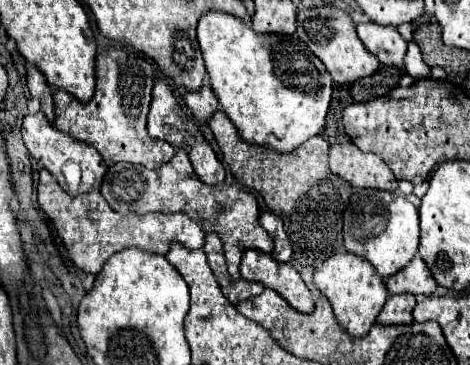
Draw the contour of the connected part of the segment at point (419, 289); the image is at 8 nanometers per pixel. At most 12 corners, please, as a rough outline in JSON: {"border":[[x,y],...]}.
{"border":[[421,255],[385,281],[391,295],[431,295],[437,287]]}

